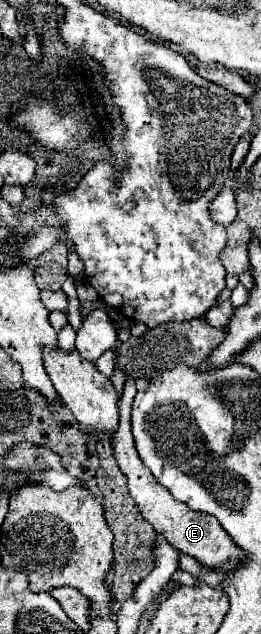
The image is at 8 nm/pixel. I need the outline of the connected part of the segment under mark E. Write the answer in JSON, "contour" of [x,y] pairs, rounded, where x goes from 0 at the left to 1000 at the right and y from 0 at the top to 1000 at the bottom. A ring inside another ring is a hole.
{"contour":[[[483,598],[483,610],[475,610],[475,623],[460,629],[460,677],[429,686],[429,702],[437,702],[437,721],[452,727],[452,737],[467,740],[467,746],[490,756],[490,774],[506,781],[506,787],[529,793],[552,819],[628,847],[651,853],[651,860],[667,866],[682,866],[705,875],[743,879],[759,888],[789,891],[797,897],[835,897],[858,888],[889,885],[897,894],[935,891],[935,872],[912,866],[912,860],[874,847],[874,841],[858,838],[851,828],[835,828],[835,819],[789,809],[759,809],[720,803],[705,793],[674,790],[659,784],[659,778],[644,778],[605,759],[598,752],[582,752],[582,746],[567,746],[567,740],[552,737],[552,730],[536,727],[521,708],[513,708],[513,689],[490,680],[490,639],[506,636],[521,620],[521,610],[506,601]]]}

